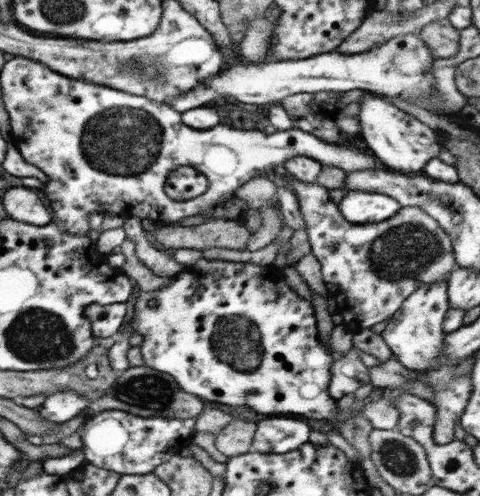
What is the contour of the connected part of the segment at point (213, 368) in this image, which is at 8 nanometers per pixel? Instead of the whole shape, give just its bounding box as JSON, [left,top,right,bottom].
[133,258,337,420]

